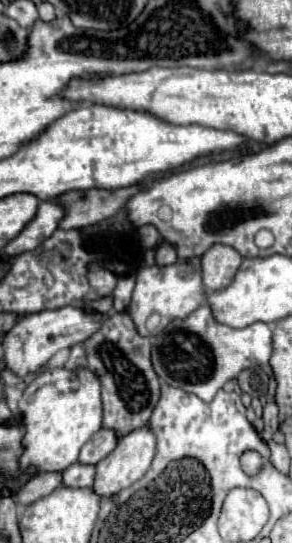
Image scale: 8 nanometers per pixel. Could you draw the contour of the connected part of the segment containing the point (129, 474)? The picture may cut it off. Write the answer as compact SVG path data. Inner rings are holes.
M149 425L139 427L139 429L123 435L119 439L117 447L103 461L97 463L97 477L95 477L93 489L101 497L111 497L111 495L119 493L121 489L129 487L135 481L139 481L147 473L147 469L151 467L153 457L155 457L155 433L149 429Z

